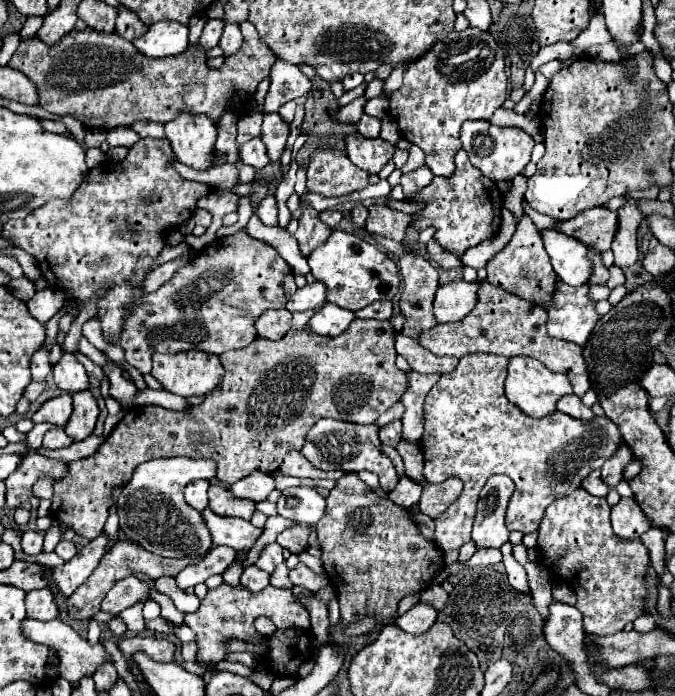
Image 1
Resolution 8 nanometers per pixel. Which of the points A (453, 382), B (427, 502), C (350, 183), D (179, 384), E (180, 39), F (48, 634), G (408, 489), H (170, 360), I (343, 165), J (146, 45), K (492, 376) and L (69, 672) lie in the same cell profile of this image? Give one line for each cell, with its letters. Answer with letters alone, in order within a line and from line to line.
A K
B
C I
D H
E J
F L
G

